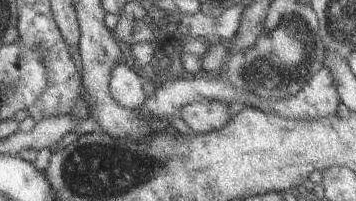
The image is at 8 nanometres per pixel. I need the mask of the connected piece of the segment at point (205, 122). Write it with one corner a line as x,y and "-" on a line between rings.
200,101
184,105
177,116
189,126
194,134
217,131
229,123
232,115
227,103
219,101

